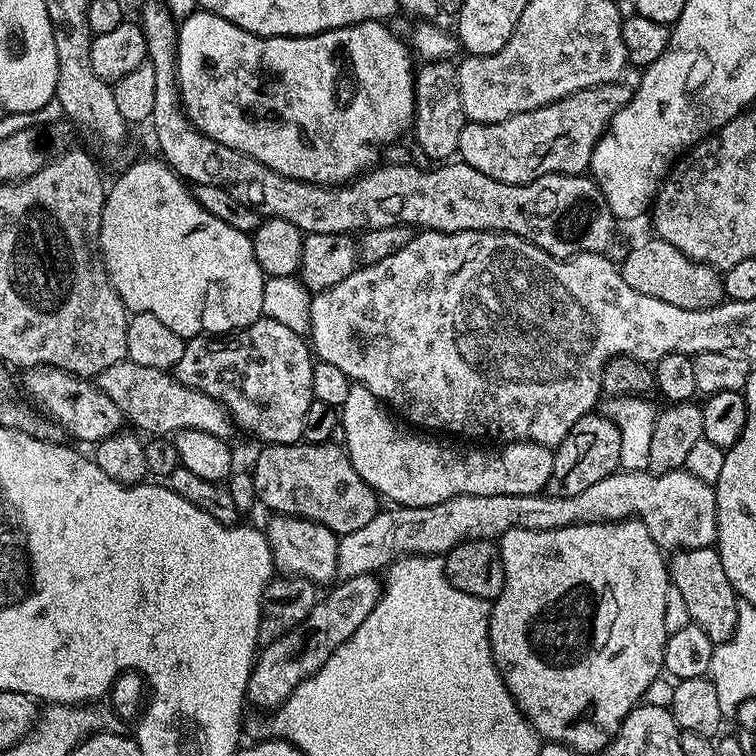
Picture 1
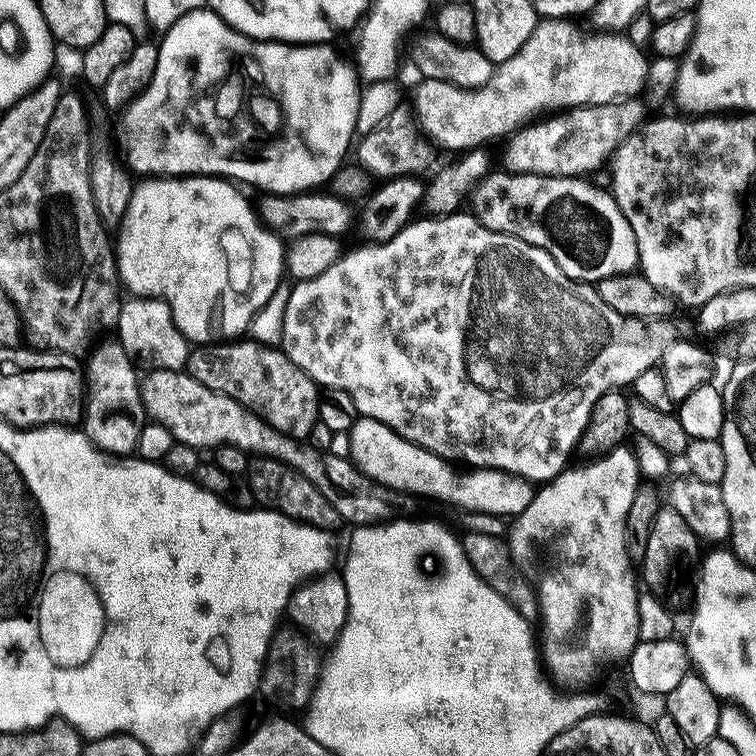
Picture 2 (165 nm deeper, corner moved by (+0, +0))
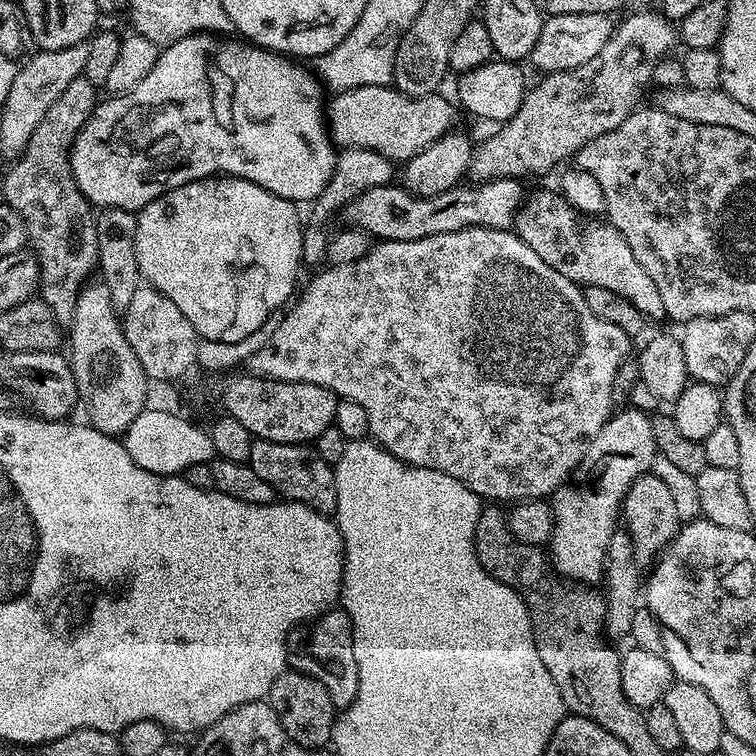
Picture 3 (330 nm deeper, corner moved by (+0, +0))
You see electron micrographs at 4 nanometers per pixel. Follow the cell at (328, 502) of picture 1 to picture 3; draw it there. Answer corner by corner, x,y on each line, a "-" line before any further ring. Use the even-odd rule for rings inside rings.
253,439
250,446
248,465
258,474
258,478
268,482
277,497
294,504
305,504
315,512
331,517
336,511
338,490
333,465
318,458
315,447
308,444
279,444
269,440

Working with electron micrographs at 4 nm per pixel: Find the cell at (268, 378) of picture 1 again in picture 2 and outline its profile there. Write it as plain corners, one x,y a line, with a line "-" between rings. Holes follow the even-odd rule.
251,338
196,346
188,353
186,371
210,390
236,399
282,434
303,441
318,423
318,385
279,347
259,344

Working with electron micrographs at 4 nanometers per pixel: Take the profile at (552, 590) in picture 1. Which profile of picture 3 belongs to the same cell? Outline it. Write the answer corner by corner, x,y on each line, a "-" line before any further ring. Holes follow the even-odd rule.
624,406
613,411
599,427
596,436
594,432
589,439
578,467
551,497
554,530
546,545
552,567
564,579
593,586
599,585
604,575
606,546
610,534
618,530
624,495
658,460
649,413

